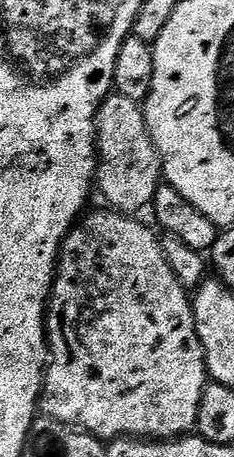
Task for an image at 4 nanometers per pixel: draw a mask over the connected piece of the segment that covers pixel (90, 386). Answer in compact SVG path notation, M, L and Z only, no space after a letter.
M113 209L105 210L94 212L91 210L81 222L71 227L66 240L62 242L62 251L58 254L58 270L54 277L54 285L50 288L46 312L48 362L46 381L42 385L40 411L45 418L68 423L71 427L86 431L103 441L127 437L143 441L181 439L182 436L191 434L198 426L198 406L208 382L206 350L200 345L200 337L196 333L194 304L191 296L180 285L180 281L176 281L172 269L168 269L168 261L162 252L159 236L157 234L154 236L144 224L137 223L134 220L137 218L129 214L119 213Z

